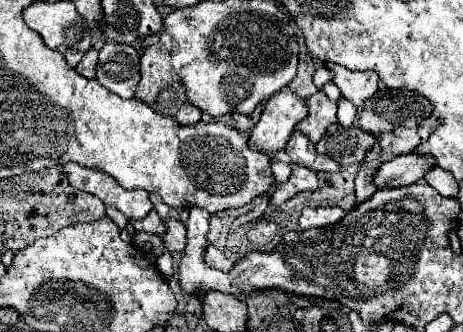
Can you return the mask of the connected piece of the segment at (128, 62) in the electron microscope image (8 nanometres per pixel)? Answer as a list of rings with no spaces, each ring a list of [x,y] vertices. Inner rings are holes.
[[[104,43],[96,69],[96,81],[112,93],[130,99],[140,81],[140,55],[130,45]]]

